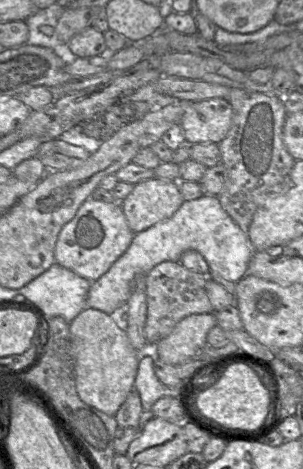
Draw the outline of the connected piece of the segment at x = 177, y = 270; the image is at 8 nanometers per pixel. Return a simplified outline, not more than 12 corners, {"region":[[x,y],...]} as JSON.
{"region":[[179,261],[147,274],[149,345],[189,315],[214,313],[208,277]]}

